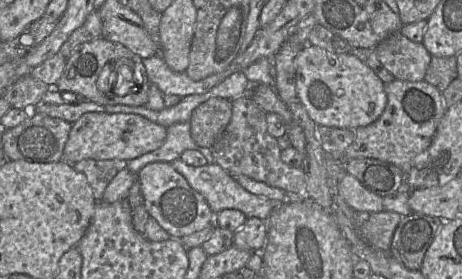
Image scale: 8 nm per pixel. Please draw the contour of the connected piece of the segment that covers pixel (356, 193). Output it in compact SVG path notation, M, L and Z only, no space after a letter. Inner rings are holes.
M346 174L338 185L338 194L357 213L378 213L384 210L382 197L365 189L352 175Z

